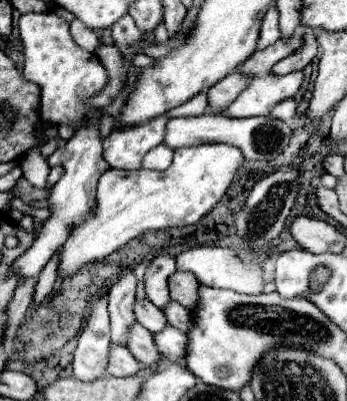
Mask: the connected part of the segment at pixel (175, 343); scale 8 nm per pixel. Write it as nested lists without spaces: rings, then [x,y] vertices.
[[[168,326],[162,332],[158,332],[154,338],[164,358],[170,358],[170,362],[178,362],[184,366],[184,352],[188,348],[188,336],[184,332]]]

